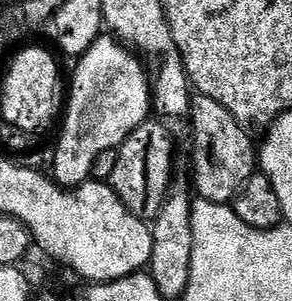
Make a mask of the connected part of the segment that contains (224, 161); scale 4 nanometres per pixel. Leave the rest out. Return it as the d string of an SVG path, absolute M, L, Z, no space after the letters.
M194 93L187 115L193 125L193 186L197 198L220 206L232 203L238 192L259 170L259 146L248 129L242 126L219 100Z

